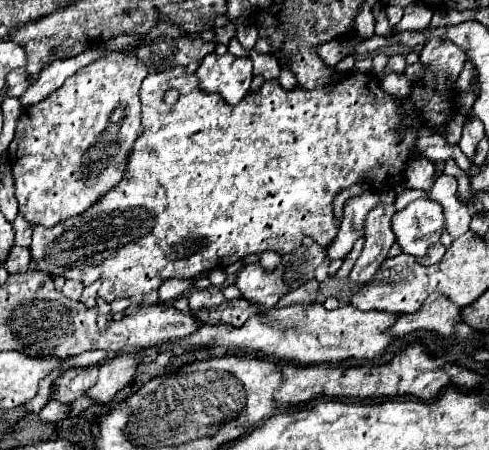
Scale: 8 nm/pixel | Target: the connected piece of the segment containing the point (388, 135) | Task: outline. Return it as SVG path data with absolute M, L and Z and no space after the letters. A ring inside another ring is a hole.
M433 37L427 45L425 45L425 49L421 51L421 63L425 65L425 67L429 67L431 71L427 73L427 75L423 75L419 81L415 81L415 85L413 85L413 93L411 93L411 97L409 97L409 101L407 103L401 103L401 101L397 101L395 97L391 97L391 95L387 95L383 89L381 89L381 85L379 85L379 79L377 77L373 77L373 73L347 73L345 77L343 77L343 81L341 83L337 83L337 87L335 89L327 89L327 87L321 87L321 89L311 89L311 91L307 91L307 89L301 89L301 87L295 87L293 91L283 91L281 89L281 85L279 85L279 81L265 81L265 85L261 87L261 91L259 93L249 93L249 97L245 97L245 101L241 101L239 105L225 105L225 101L217 95L217 93L207 93L207 91L203 91L201 87L199 87L199 81L197 81L197 77L195 75L191 75L191 73L187 73L185 71L185 67L177 67L177 69L171 69L171 71L163 71L163 73L149 73L147 77L145 77L145 81L143 81L143 85L141 85L141 91L139 91L139 97L141 97L141 125L143 125L143 129L141 129L141 133L139 133L139 139L135 141L135 145L133 145L133 149L131 149L131 153L129 153L129 159L127 159L127 167L125 167L125 175L123 175L123 179L115 185L115 187L111 187L109 189L109 193L105 193L95 205L91 205L83 215L77 215L77 217L71 217L71 219L67 219L67 221L61 221L61 223L57 223L57 225L53 225L53 227L41 227L41 225L37 225L37 227L33 227L33 241L31 241L31 247L29 247L29 251L31 251L31 261L37 265L37 269L39 271L45 271L45 273L51 273L53 277L63 277L63 279L79 279L83 285L91 285L91 283L95 283L95 281L101 281L101 291L99 291L99 295L105 299L105 301L113 301L113 299L119 299L119 297L129 297L129 299L133 299L133 301L141 301L141 297L143 295L147 295L147 293L151 293L151 291L157 291L159 287L161 287L161 283L165 281L165 279L173 279L173 277L177 277L177 279L193 279L193 277L197 277L199 273L209 273L209 271L213 271L213 269L225 269L227 265L231 265L231 263L235 263L235 261L239 261L239 259L243 259L243 257L247 257L247 255L251 255L251 253L263 253L263 251L275 251L275 253L279 253L279 255L285 255L285 253L291 253L293 249L297 249L297 247L301 247L301 239L303 237L313 237L313 241L315 243L319 243L319 245L331 245L333 243L333 239L337 237L337 231L339 231L339 223L335 221L335 217L333 217L333 209L331 209L331 201L333 201L333 197L339 193L339 191L343 191L343 189L347 189L347 187L351 187L353 183L357 183L359 179L365 179L367 183L370 183L372 188L376 189L391 189L391 187L395 187L397 183L401 183L401 179L403 179L403 167L405 167L405 161L409 161L411 159L411 151L413 151L413 145L415 145L415 137L417 137L417 129L409 129L409 131L405 131L403 135L401 135L401 131L399 131L399 123L403 121L403 111L407 111L407 109L411 109L411 107L415 107L415 111L417 111L417 117L421 119L421 123L423 125L429 125L431 129L435 129L435 131L441 131L443 129L443 125L457 113L457 101L455 101L455 93L453 93L453 81L457 79L457 73L461 73L461 65L465 63L465 51L459 47L459 45L455 45L453 41L449 41L449 39L441 39L441 37ZM167 89L177 89L179 91L179 101L175 103L175 105L167 105L163 99L165 99L165 91ZM397 137L403 137L403 141L401 143L395 143L397 141ZM381 141L385 141L389 147L391 147L391 151L385 151L385 147L381 145ZM385 161L391 161L393 163L393 167L397 169L397 173L393 173L391 171L391 167L389 167L389 163L385 163Z

